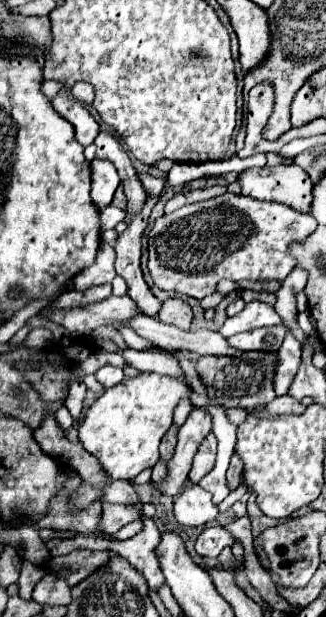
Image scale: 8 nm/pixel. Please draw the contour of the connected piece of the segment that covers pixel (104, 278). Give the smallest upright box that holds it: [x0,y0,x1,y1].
[73,244,115,292]

